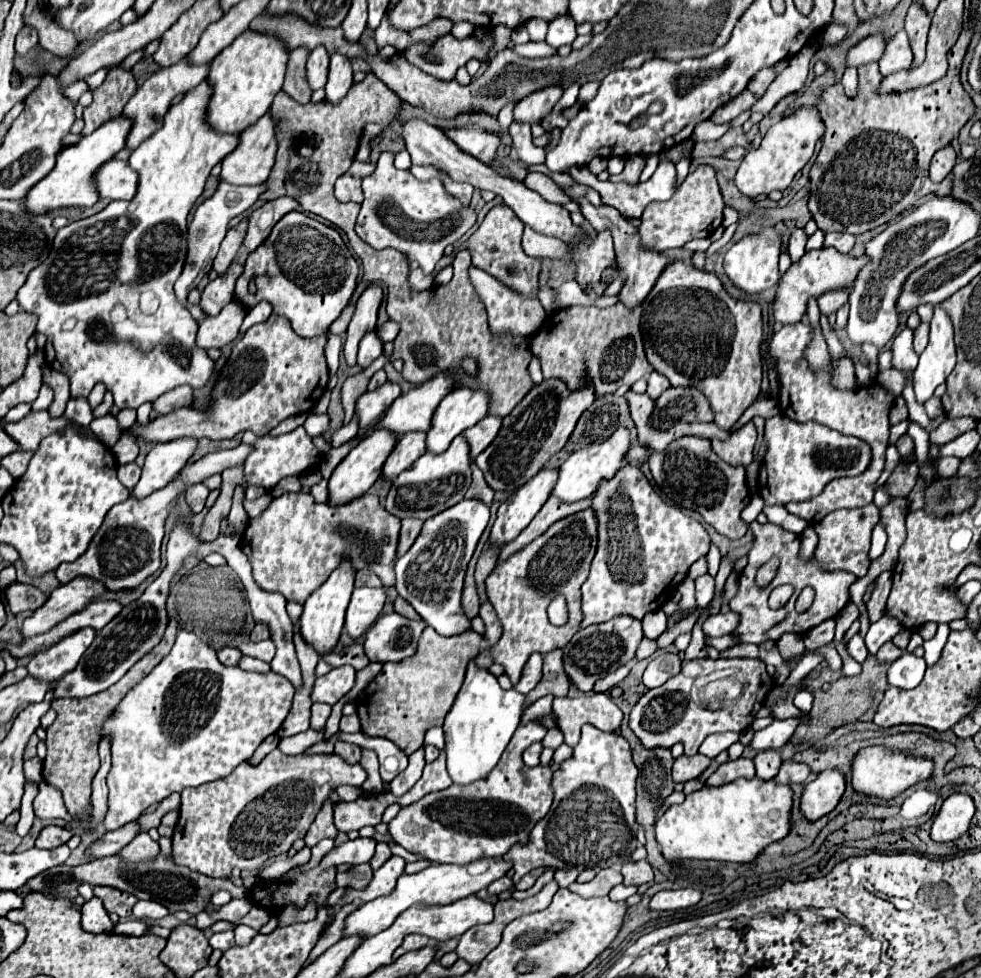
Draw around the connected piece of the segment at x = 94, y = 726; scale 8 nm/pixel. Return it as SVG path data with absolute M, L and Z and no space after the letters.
M169 619L169 627L161 643L153 649L153 653L137 661L137 665L133 665L133 669L129 669L109 689L85 699L65 697L51 703L51 707L57 711L57 719L53 721L51 727L47 727L47 757L43 761L43 779L63 793L65 807L73 817L89 817L91 813L91 781L99 769L97 747L101 741L101 725L107 721L111 711L119 705L121 697L125 697L125 693L133 689L133 685L137 685L143 677L147 677L149 669L153 669L153 665L157 665L157 661L161 661L161 657L169 653L169 649L173 647L173 637L177 637L177 629L179 629L177 621Z

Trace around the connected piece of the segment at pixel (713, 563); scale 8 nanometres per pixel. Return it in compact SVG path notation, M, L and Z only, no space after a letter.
M714 544L710 545L709 551L706 554L706 559L709 561L709 569L711 569L711 571L709 571L709 575L713 575L713 577L715 577L715 575L717 575L717 571L719 571L719 565L721 565L722 555Z

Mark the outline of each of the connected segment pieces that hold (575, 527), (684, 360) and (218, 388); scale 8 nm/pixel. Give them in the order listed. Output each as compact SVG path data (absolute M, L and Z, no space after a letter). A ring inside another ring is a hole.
M585 509L585 511L569 515L561 521L557 521L555 525L551 525L541 537L537 537L527 547L523 547L521 551L511 555L505 563L499 563L491 571L491 575L487 577L487 581L485 581L487 595L489 595L489 601L493 603L497 617L503 625L503 635L495 645L489 647L489 653L493 657L493 663L503 665L503 669L509 675L513 685L517 685L517 681L521 679L521 671L525 667L525 661L531 657L531 653L535 653L535 651L547 653L547 651L553 651L557 647L565 647L571 641L573 633L579 629L579 623L581 623L581 585L587 579L589 565L591 565L591 559L595 555L595 547L597 547L597 519L595 519L591 509ZM557 595L563 595L567 599L567 609L569 609L569 621L561 627L553 625L547 617L547 607L549 607L551 599L555 599Z
M685 261L669 263L661 271L657 285L649 291L649 297L643 301L641 333L647 359L655 371L665 375L671 381L671 387L697 387L709 399L715 423L721 429L731 429L743 411L757 399L763 379L761 307L753 301L737 301L729 297L715 273L701 271Z
M273 313L269 321L253 325L233 347L233 353L215 385L211 411L201 413L191 407L183 407L167 415L157 415L145 425L135 421L129 429L121 429L121 435L133 435L145 443L173 441L179 437L229 439L247 429L255 435L267 435L283 419L311 411L317 391L323 393L327 389L327 335L329 333L323 333L321 337L297 337L289 321Z

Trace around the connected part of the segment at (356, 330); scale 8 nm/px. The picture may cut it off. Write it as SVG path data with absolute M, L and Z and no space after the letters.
M369 285L357 301L357 309L347 327L347 337L345 337L345 347L343 347L343 357L349 367L353 367L357 363L357 345L359 345L361 337L365 333L373 331L377 325L377 309L381 305L381 297L383 297L381 287Z

